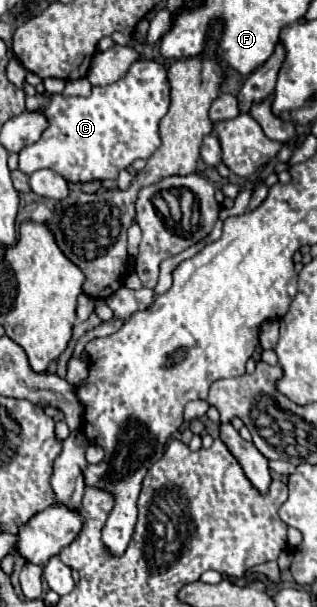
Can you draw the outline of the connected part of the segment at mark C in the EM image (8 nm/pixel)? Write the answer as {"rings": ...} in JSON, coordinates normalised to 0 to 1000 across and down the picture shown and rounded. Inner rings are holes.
{"rings":[[[432,99],[413,115],[369,135],[344,142],[300,142],[293,155],[274,161],[205,161],[174,155],[155,168],[142,188],[155,211],[136,217],[129,231],[73,244],[60,250],[60,277],[79,287],[104,287],[129,277],[161,277],[192,287],[211,300],[281,300],[281,297],[363,297],[375,280],[407,277],[432,260],[470,260],[502,241],[495,208],[502,198],[533,181],[533,132],[527,115],[483,99]]]}

